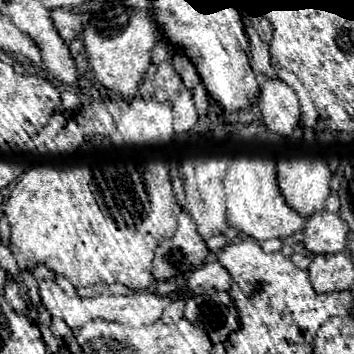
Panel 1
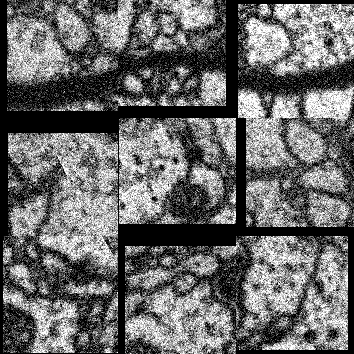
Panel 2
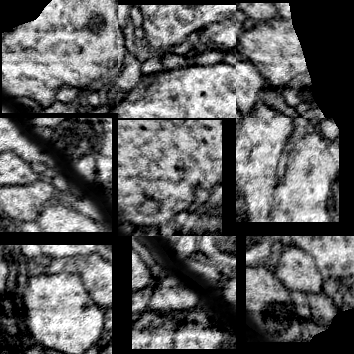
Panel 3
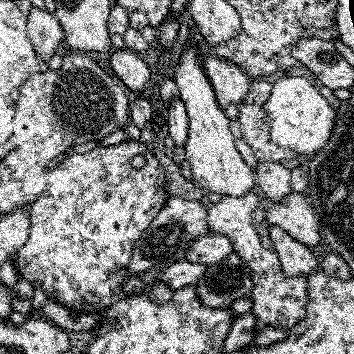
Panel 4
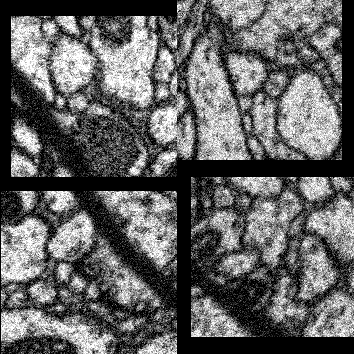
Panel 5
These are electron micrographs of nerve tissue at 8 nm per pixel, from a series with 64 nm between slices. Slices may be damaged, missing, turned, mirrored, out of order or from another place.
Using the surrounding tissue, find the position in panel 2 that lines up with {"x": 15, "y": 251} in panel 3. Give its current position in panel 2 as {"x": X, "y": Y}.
{"x": 347, "y": 155}

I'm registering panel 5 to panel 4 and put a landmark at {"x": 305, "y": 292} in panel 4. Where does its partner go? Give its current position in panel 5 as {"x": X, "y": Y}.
{"x": 312, "y": 317}

